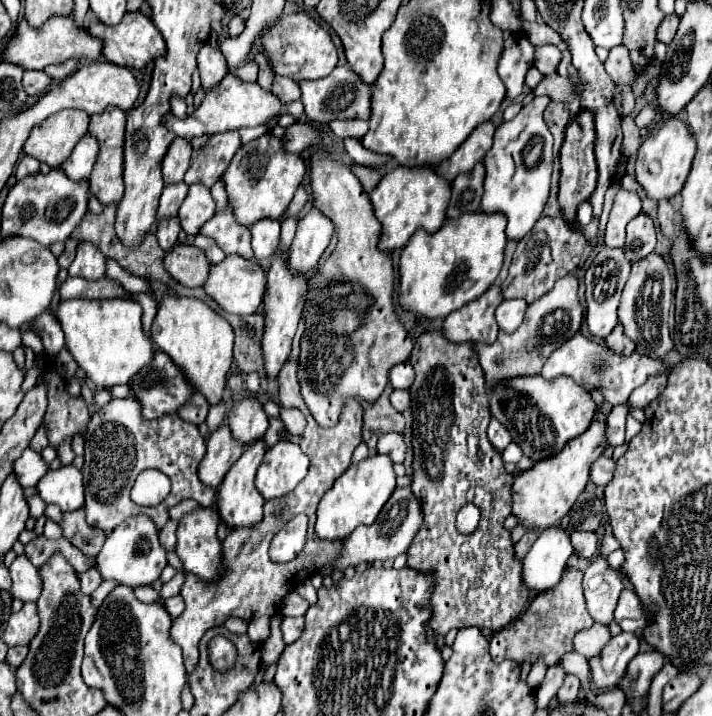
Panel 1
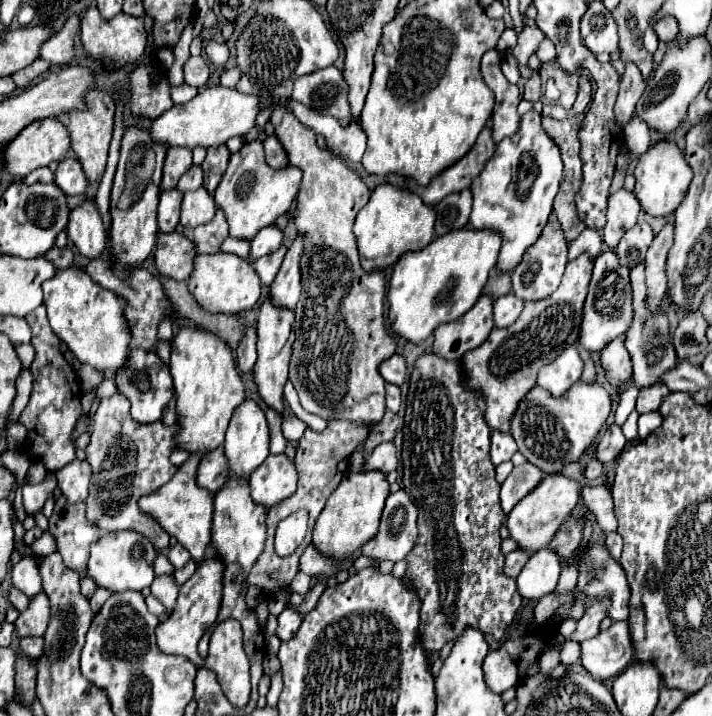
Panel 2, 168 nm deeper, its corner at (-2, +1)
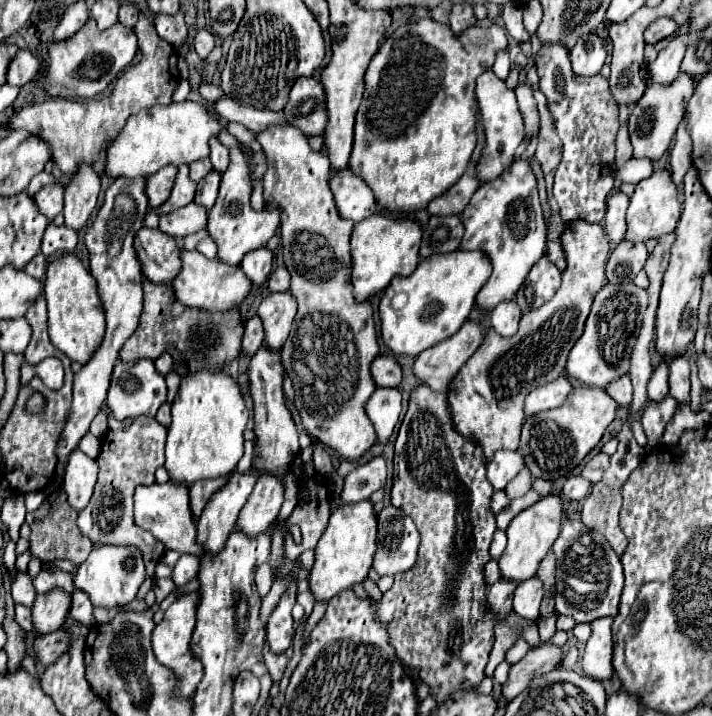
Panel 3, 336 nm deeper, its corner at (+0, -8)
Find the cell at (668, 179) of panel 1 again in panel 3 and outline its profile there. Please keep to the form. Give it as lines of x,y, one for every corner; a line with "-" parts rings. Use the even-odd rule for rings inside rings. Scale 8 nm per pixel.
667,169
655,171
651,177
639,181
635,185
635,193
631,197
629,209
627,209
627,241
647,241
653,237
661,237
665,233
671,233
681,217
681,199
677,185
671,179
671,173

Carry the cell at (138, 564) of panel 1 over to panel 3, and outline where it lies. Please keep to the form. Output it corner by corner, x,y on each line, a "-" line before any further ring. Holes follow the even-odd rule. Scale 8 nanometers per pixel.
117,545
95,547
89,553
87,561
79,565
75,571
75,587
85,591
95,607
117,607
131,603
137,597
137,591
143,585
143,581
145,581
143,555
135,547
117,547

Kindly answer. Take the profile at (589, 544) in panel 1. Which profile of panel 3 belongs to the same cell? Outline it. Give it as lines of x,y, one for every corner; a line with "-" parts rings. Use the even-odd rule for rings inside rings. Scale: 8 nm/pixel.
551,613
549,617
539,617
537,619
537,629
539,629
541,641
549,641
555,635
555,631
557,631
557,627
555,627
557,617
559,617
559,613

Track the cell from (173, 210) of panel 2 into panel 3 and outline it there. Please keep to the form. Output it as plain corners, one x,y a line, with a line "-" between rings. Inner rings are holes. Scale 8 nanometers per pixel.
181,165
179,173
177,173
175,187
171,191
171,197
161,207
157,207
159,217
167,215
167,213
173,213
179,207
185,207
187,203
193,201
193,195
195,195
195,183
191,183
191,179
189,179
189,167

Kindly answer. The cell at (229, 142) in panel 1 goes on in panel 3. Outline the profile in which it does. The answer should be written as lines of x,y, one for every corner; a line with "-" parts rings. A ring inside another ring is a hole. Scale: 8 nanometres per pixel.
209,171
209,173
205,175
205,179
201,179
201,181
197,183
195,203
205,205
207,209
211,209
213,203
215,203
215,199
217,199
219,179
221,179
221,173
219,173
219,171

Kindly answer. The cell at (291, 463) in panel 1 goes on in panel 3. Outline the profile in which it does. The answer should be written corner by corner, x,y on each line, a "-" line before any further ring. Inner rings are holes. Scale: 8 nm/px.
261,475
257,479
257,485
253,493
249,495
247,503
243,505
237,529
245,531
247,535
263,533
279,515
279,509
283,505
283,483
275,475

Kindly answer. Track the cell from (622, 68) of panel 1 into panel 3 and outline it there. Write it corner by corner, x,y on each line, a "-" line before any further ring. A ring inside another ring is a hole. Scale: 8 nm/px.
621,125
617,131
617,139
615,139
615,147
617,147
617,157
615,157
615,165
621,167
625,161
631,159
633,149
631,149
631,141
629,141
629,133
627,133
627,125

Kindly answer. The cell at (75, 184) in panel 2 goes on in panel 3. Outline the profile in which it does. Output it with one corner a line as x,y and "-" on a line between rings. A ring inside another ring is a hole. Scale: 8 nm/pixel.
55,181
55,183
47,185
45,189
41,189
33,199
35,199
39,211
43,215
47,215
49,219
53,219
55,215
59,215
63,211
63,197
65,197
65,185

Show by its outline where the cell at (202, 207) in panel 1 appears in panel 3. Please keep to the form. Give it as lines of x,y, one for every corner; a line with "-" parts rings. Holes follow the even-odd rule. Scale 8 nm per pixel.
195,201
159,219
159,229
171,237
185,237
207,227
207,209

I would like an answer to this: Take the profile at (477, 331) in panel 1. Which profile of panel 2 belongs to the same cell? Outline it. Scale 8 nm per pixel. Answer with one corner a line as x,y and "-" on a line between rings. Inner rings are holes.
481,296
459,320
441,324
433,332
433,354
445,360
459,360
465,352
481,346
493,330
493,300

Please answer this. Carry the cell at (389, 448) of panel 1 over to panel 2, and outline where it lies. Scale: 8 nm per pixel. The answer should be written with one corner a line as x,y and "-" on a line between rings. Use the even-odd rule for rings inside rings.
383,442
379,444
363,464
363,470
379,470
383,474
389,474
397,468
397,454
395,454
395,444
393,442

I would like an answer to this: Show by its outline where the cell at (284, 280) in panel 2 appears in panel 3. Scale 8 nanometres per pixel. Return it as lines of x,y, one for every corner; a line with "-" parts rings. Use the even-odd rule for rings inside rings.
291,291
271,293
259,305
259,317
265,327
265,345
269,349
281,349
297,313
297,301

